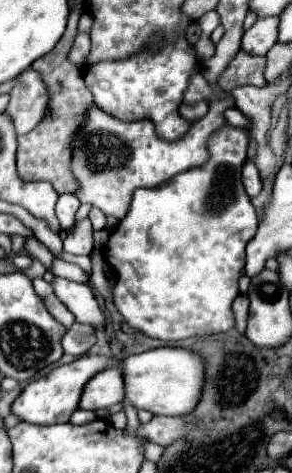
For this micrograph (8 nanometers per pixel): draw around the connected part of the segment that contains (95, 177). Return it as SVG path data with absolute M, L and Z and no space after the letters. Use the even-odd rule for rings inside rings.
M225 97L223 101L213 101L207 115L193 121L187 135L183 135L177 141L163 141L161 137L157 137L151 119L125 123L117 117L103 113L97 105L91 105L91 109L87 109L85 123L83 127L79 127L79 133L75 135L73 141L71 173L79 183L75 191L77 199L81 203L99 207L105 215L113 215L121 219L131 203L135 189L139 187L151 189L163 185L177 173L199 167L207 161L209 157L207 141L217 129L225 125L223 111L233 105L235 105L233 97Z

